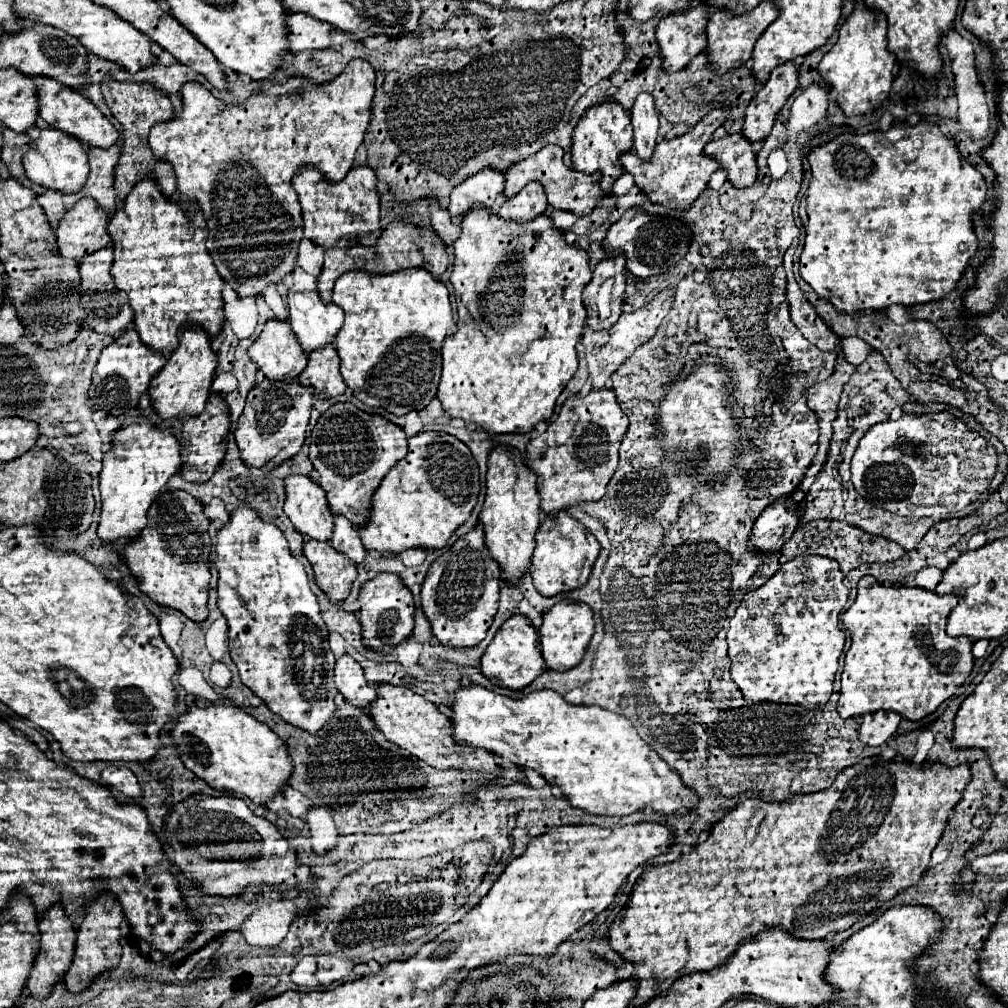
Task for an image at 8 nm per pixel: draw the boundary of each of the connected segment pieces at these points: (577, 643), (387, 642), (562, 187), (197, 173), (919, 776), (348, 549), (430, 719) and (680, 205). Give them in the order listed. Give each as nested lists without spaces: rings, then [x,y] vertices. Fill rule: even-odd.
[[[569,598],[557,602],[549,612],[543,614],[543,624],[539,628],[543,658],[547,662],[547,668],[557,670],[557,672],[575,668],[583,660],[583,654],[589,646],[593,632],[595,632],[593,612],[587,604],[581,604],[581,602],[575,602],[575,600],[569,600]]]
[[[377,576],[361,588],[359,594],[359,622],[361,622],[361,636],[363,636],[363,646],[389,654],[391,648],[401,644],[405,638],[409,638],[413,630],[413,614],[415,614],[415,604],[409,588],[397,580],[397,576]]]
[[[545,146],[541,152],[525,158],[521,164],[515,164],[513,168],[505,170],[505,198],[513,198],[521,192],[529,182],[539,182],[545,188],[545,194],[549,198],[549,204],[557,210],[573,212],[575,216],[585,216],[595,208],[595,202],[599,202],[605,194],[599,190],[599,174],[585,176],[573,168],[567,168],[563,164],[563,150],[559,146]]]
[[[351,60],[337,80],[323,86],[289,78],[285,84],[273,84],[267,92],[255,92],[241,106],[221,104],[201,84],[185,84],[181,90],[183,114],[169,124],[155,124],[149,134],[149,146],[157,160],[173,166],[181,206],[197,206],[185,208],[185,212],[189,216],[195,210],[203,212],[209,228],[209,252],[291,244],[303,238],[303,232],[295,232],[297,228],[303,228],[303,218],[291,178],[307,164],[313,164],[327,182],[341,182],[347,176],[369,124],[373,94],[375,70],[367,60]]]
[[[865,758],[859,764],[845,768],[837,776],[835,784],[827,790],[813,792],[813,794],[801,794],[801,796],[795,794],[785,802],[773,802],[773,804],[763,802],[759,798],[743,800],[735,810],[725,814],[715,824],[709,838],[705,842],[701,842],[699,846],[695,846],[691,854],[682,855],[676,861],[661,864],[661,866],[647,866],[645,872],[637,878],[625,910],[615,918],[609,932],[605,934],[605,938],[609,938],[609,942],[611,942],[611,948],[617,950],[627,962],[631,962],[635,966],[633,980],[639,982],[639,988],[637,988],[635,998],[631,1000],[631,1006],[641,1006],[641,1004],[649,1002],[651,998],[665,994],[673,986],[675,980],[679,980],[685,974],[717,968],[719,964],[723,964],[727,960],[727,956],[731,956],[737,950],[741,940],[753,938],[761,930],[779,926],[785,932],[789,932],[791,936],[801,938],[801,940],[825,940],[827,936],[831,936],[835,932],[847,930],[857,920],[871,914],[873,910],[877,910],[881,904],[889,902],[893,896],[897,896],[905,888],[915,886],[921,878],[921,870],[923,872],[927,870],[929,860],[931,860],[931,852],[937,846],[937,842],[945,830],[945,824],[949,820],[949,814],[953,812],[953,808],[961,800],[967,784],[969,784],[969,768],[965,768],[963,764],[957,768],[947,768],[945,764],[915,766],[911,762],[883,762],[879,758]]]
[[[335,516],[335,532],[333,532],[331,546],[337,552],[345,554],[355,566],[359,566],[367,556],[367,550],[365,550],[363,542],[361,542],[357,530],[343,516],[341,518]]]
[[[379,688],[377,700],[369,706],[371,718],[375,720],[377,728],[385,734],[387,740],[395,742],[399,748],[411,752],[415,758],[423,760],[425,764],[439,768],[439,770],[479,770],[489,772],[493,776],[501,776],[501,766],[495,762],[495,756],[489,750],[473,748],[473,746],[459,746],[453,740],[453,728],[449,718],[429,700],[415,694],[413,690],[401,688]]]
[[[725,108],[713,110],[681,138],[659,142],[653,152],[653,160],[649,164],[645,164],[633,150],[629,150],[627,154],[621,156],[621,164],[623,164],[625,172],[633,174],[635,186],[639,186],[639,190],[643,194],[647,194],[647,198],[653,204],[663,204],[671,210],[689,210],[691,204],[707,188],[711,174],[719,168],[719,164],[715,160],[709,160],[709,156],[703,154],[703,146],[711,140],[711,134],[727,120],[727,116],[729,116],[729,110],[725,110]]]

